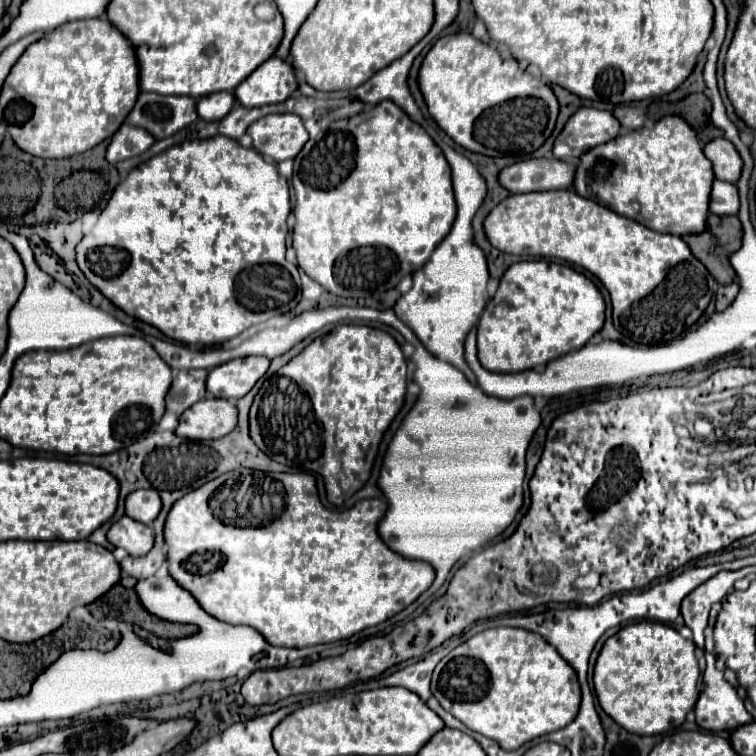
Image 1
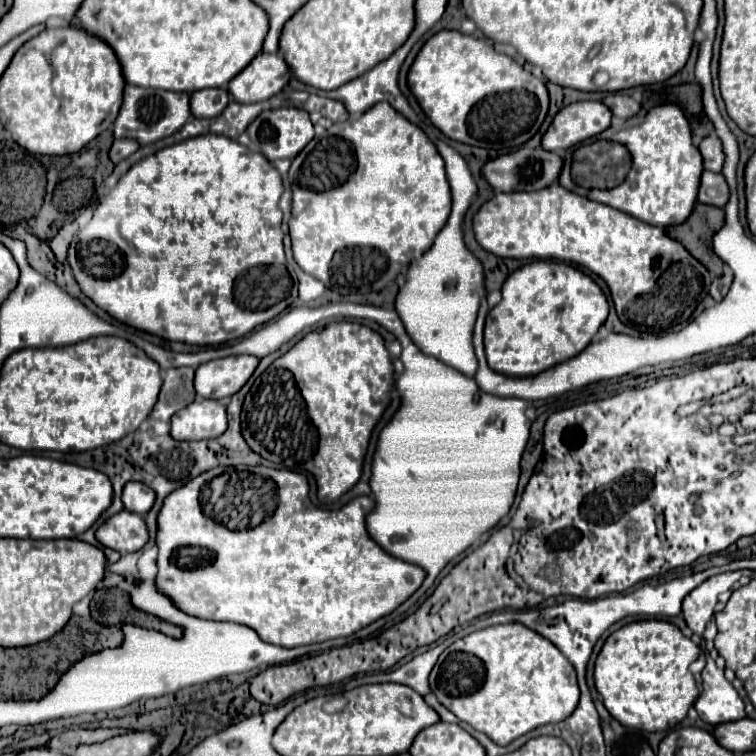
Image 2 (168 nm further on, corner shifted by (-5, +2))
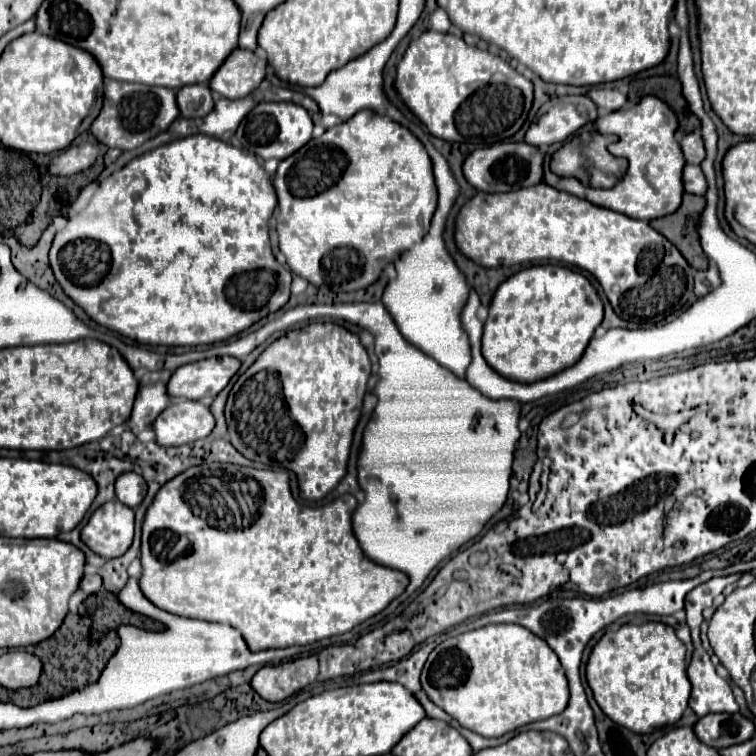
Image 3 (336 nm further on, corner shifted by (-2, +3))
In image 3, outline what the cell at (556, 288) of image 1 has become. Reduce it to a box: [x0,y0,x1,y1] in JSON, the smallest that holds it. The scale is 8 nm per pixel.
[482,265,602,383]

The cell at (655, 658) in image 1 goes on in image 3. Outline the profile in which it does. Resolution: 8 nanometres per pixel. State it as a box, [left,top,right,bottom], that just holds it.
[586,623,690,733]

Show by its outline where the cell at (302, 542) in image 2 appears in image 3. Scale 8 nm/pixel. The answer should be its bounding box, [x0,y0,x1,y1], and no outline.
[140,467,408,651]

